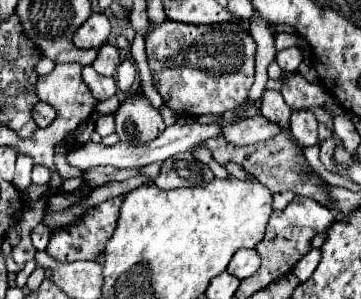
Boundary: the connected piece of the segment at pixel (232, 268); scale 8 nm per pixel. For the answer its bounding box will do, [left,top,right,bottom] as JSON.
[227,250,259,280]

